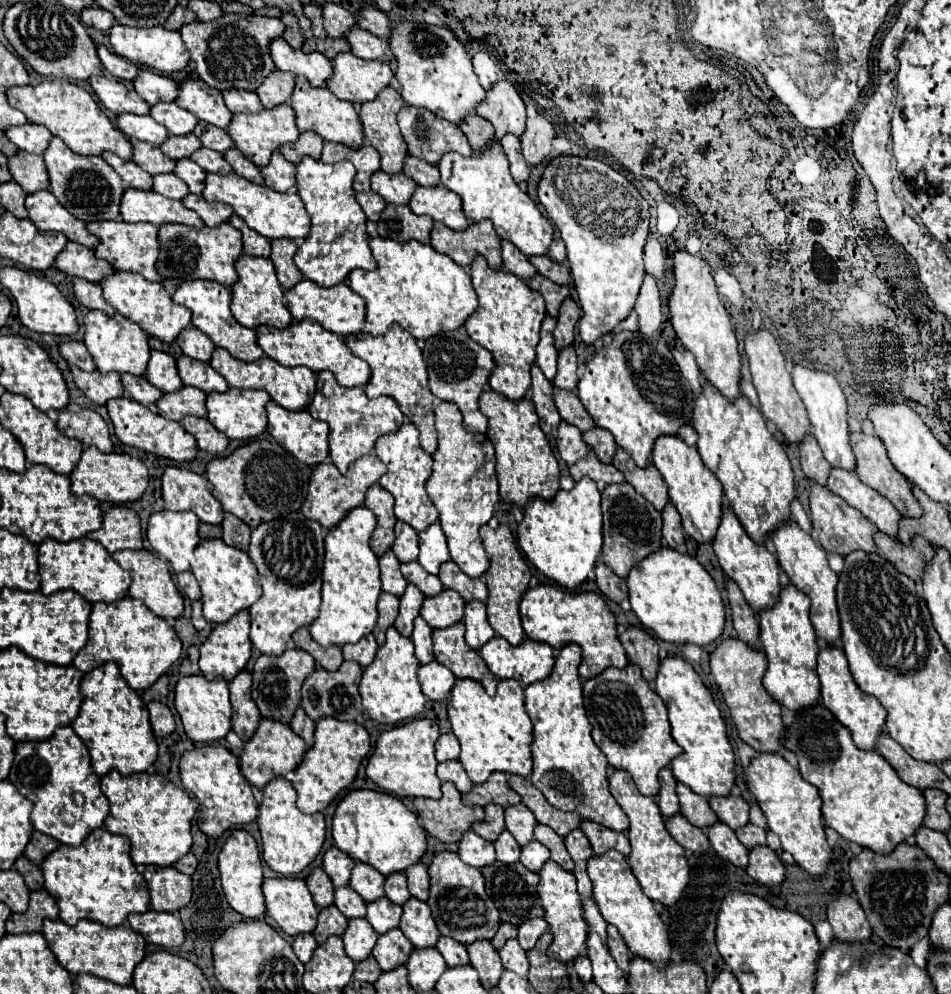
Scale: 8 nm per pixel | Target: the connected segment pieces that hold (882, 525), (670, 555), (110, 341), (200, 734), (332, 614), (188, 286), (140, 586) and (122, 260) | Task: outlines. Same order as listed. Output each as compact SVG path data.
M833 467L827 479L827 487L835 495L843 497L849 505L859 509L863 517L867 517L875 527L879 527L879 531L891 537L897 535L897 521L901 519L901 513L875 489L863 485L855 473Z
M663 545L651 557L643 559L643 563L637 563L627 575L627 587L633 613L659 639L703 647L723 633L725 607L715 581L697 559L677 549Z
M89 311L83 317L83 327L85 327L85 337L83 343L87 345L87 351L91 353L97 369L101 373L117 371L117 373L133 373L133 375L143 375L147 361L149 361L149 345L147 345L147 333L131 319L123 319L115 311L115 315L105 315L103 311Z
M203 675L181 677L175 687L175 709L181 717L185 733L195 743L217 741L231 729L231 703L229 703L229 683L225 679L207 681Z
M365 505L353 507L347 515L327 533L323 557L323 589L321 607L315 623L311 623L311 637L327 645L357 643L363 635L371 633L377 621L377 597L381 593L379 563L369 547L371 531L375 529L375 515Z
M195 279L195 281L185 281L177 287L175 295L171 297L177 305L183 305L191 309L191 323L203 331L217 347L227 349L235 359L239 361L255 361L263 357L263 349L257 343L257 333L255 329L247 329L235 321L235 317L229 311L229 301L231 301L231 291L223 287L221 283L213 283L209 279Z
M125 549L125 551L117 551L113 553L113 559L131 575L133 583L129 587L129 595L133 599L143 601L155 615L167 619L167 617L179 617L183 613L183 595L179 593L179 589L175 587L171 573L169 573L169 563L159 559L157 555L153 555L147 549Z
M95 221L87 223L87 231L99 239L95 247L95 257L105 259L117 271L133 271L149 281L163 281L155 271L155 261L159 257L157 227L151 223L125 223L125 221Z

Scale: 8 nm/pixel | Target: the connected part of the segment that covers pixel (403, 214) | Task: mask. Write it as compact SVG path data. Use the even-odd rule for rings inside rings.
M387 205L377 223L377 233L395 241L419 239L421 243L429 243L431 227L433 219L427 219L425 215L415 215L409 207Z

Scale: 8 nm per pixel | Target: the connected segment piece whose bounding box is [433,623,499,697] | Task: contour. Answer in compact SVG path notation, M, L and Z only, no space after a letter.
M455 623L445 629L433 629L435 659L447 669L451 669L453 675L457 675L459 679L469 677L479 681L485 687L485 691L493 697L499 681L495 679L495 675L491 675L489 667L483 663L479 653L467 647L463 635L465 635L463 623Z

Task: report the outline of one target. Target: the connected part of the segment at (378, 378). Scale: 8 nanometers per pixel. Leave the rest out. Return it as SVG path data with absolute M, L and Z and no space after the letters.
M391 325L385 331L385 335L379 335L379 337L373 337L369 333L349 335L349 337L345 337L345 343L371 369L371 379L363 385L363 391L369 397L379 397L379 395L393 397L399 403L401 411L409 417L409 421L415 423L417 429L421 431L421 447L427 453L433 453L437 449L437 433L433 427L435 397L429 391L427 369L425 369L425 363L421 357L421 349L415 343L415 337L407 335L407 331L403 331L403 327Z

